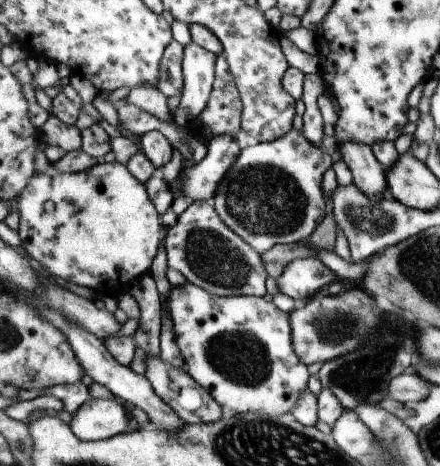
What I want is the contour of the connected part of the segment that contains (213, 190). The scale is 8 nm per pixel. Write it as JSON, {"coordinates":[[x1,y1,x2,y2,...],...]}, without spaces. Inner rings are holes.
{"coordinates":[[221,136,208,143,207,157,197,165,182,168,181,193,194,200,212,201,241,155,238,141]]}

